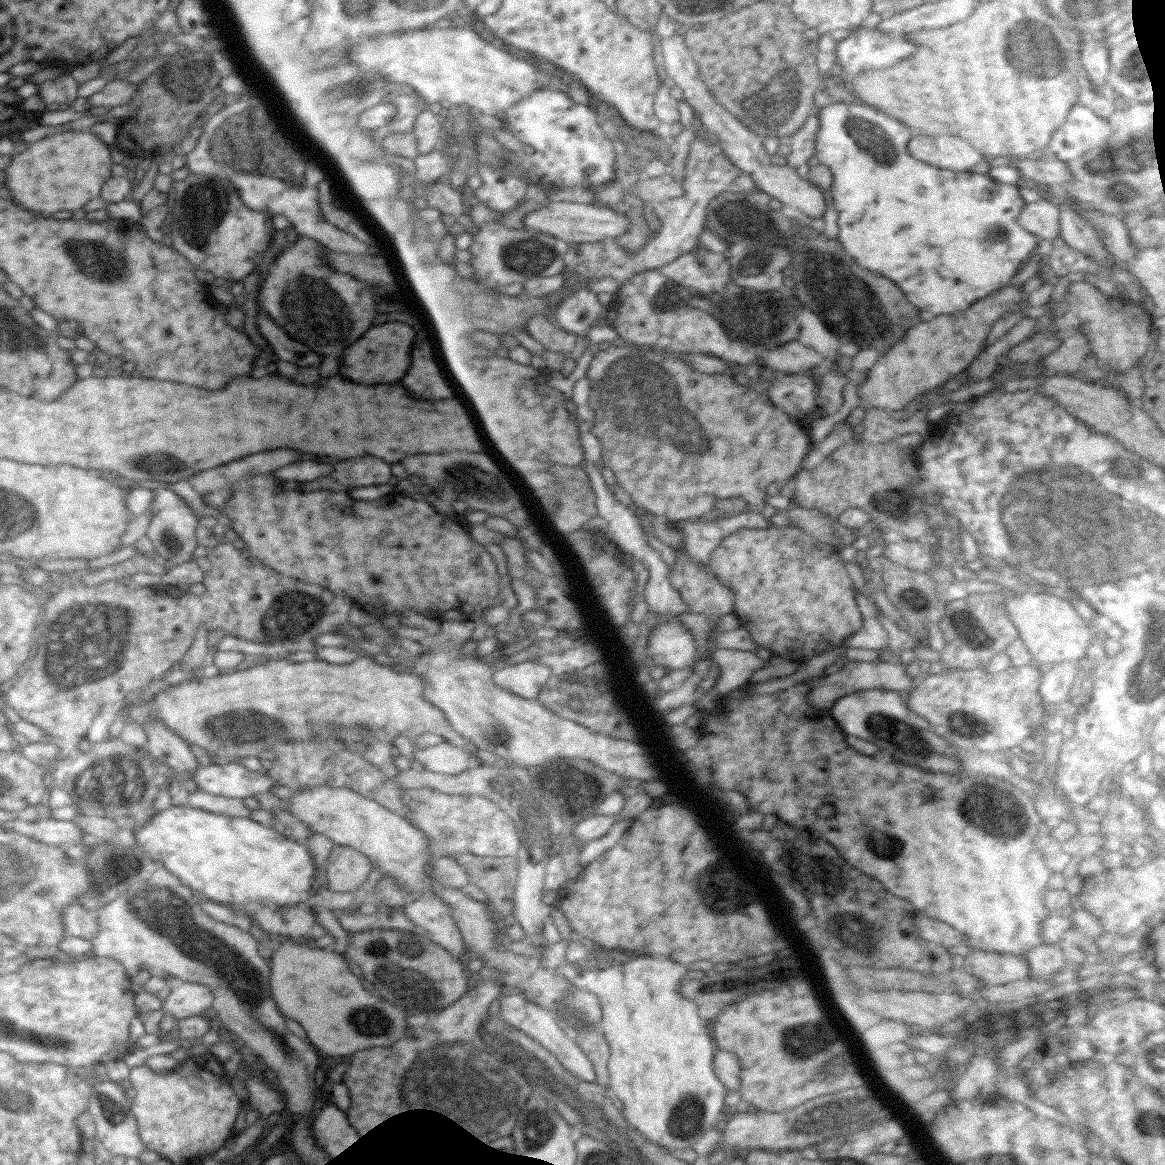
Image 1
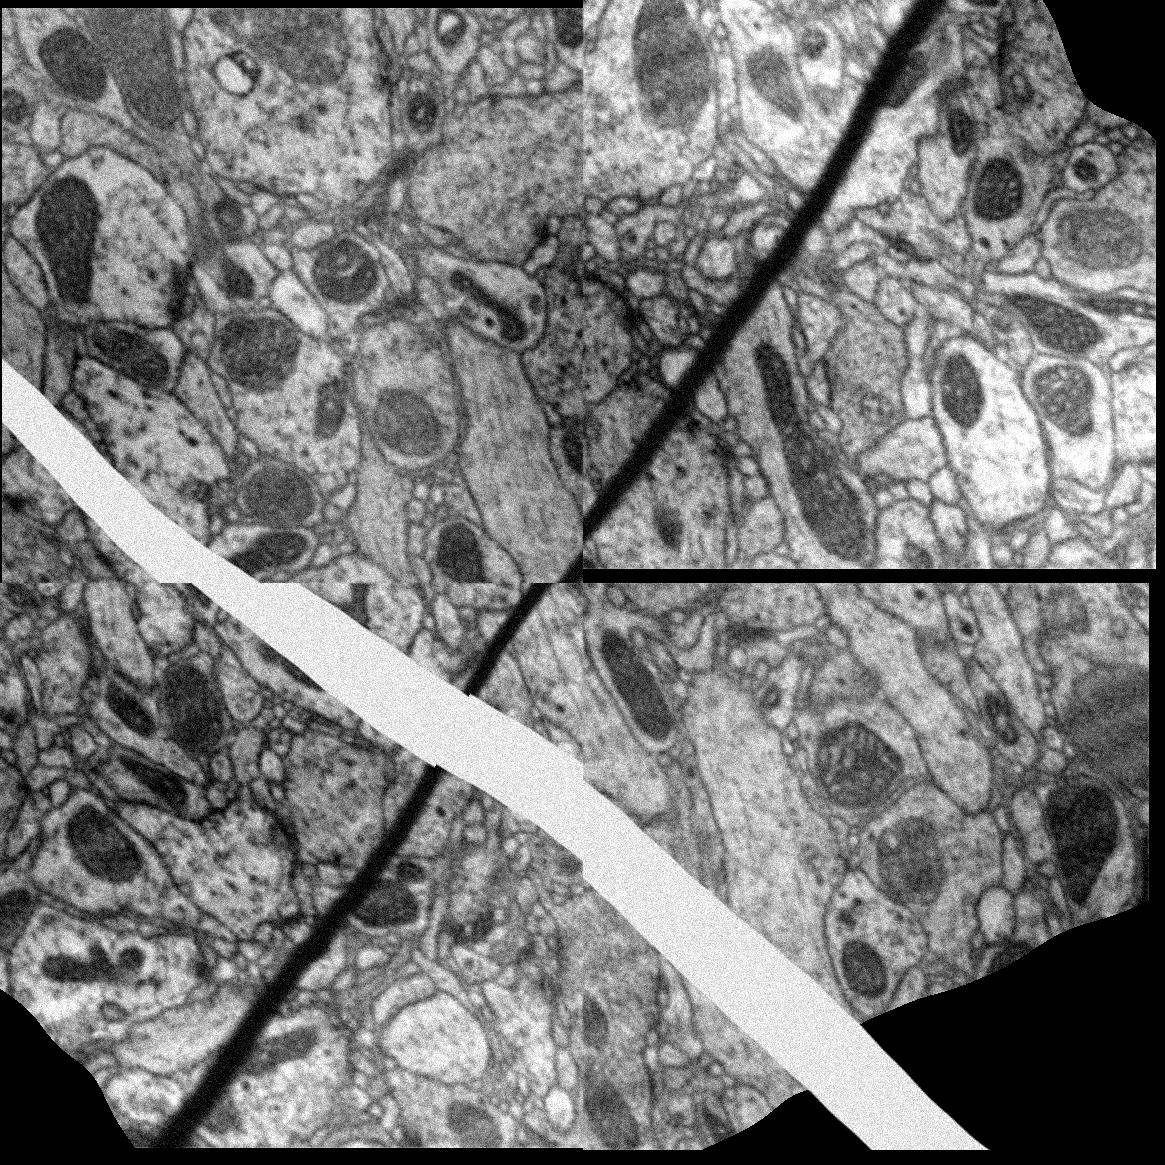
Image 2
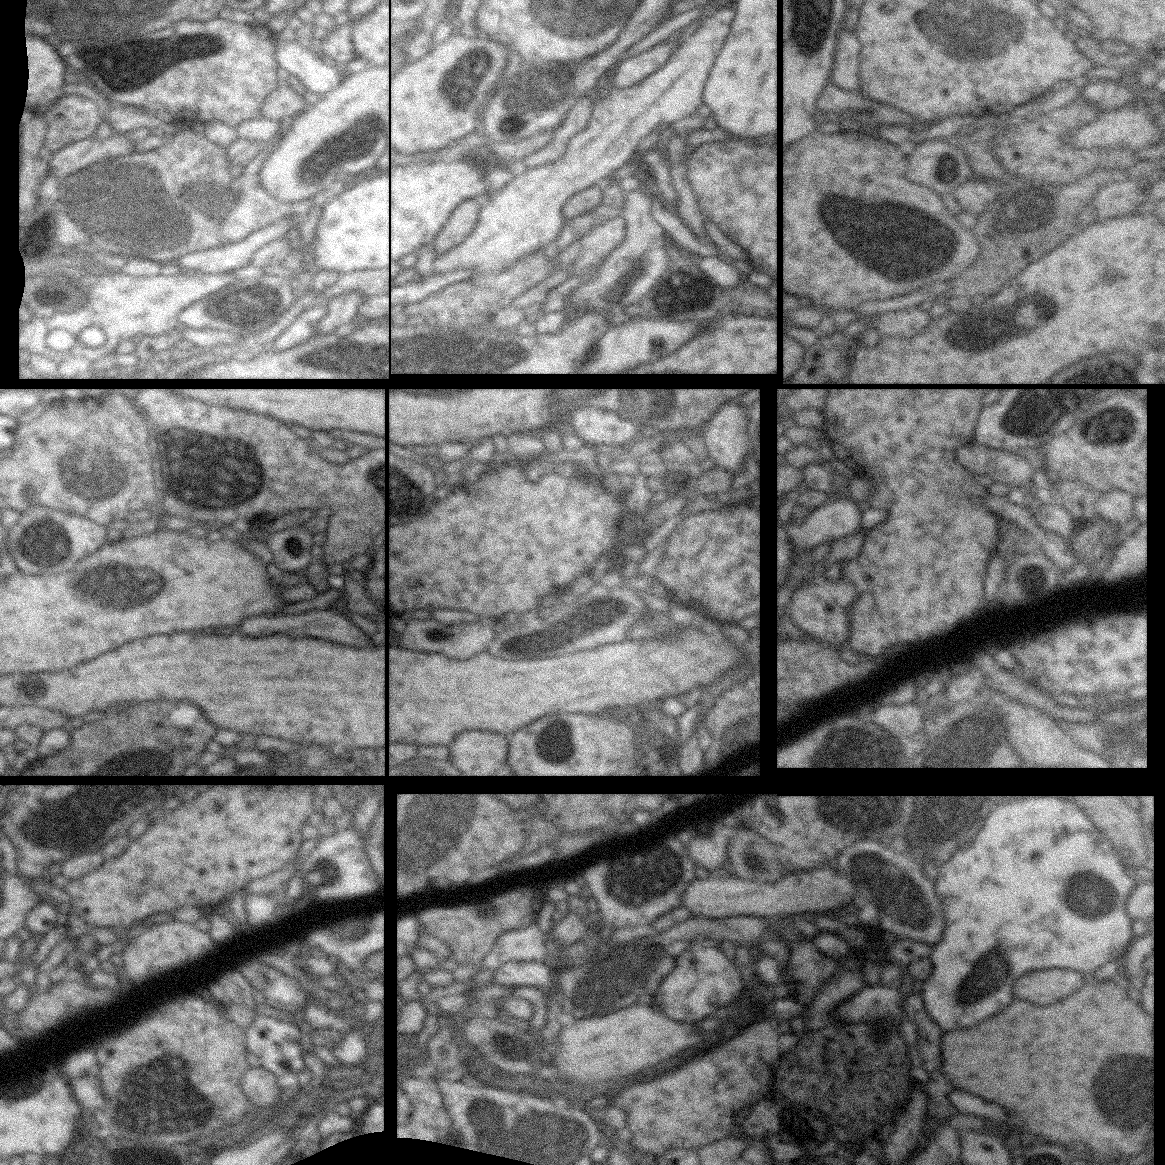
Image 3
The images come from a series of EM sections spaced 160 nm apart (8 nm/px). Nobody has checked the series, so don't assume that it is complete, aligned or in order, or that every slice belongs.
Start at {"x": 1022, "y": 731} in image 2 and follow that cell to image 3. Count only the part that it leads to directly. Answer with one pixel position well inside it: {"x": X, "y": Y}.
{"x": 250, "y": 306}

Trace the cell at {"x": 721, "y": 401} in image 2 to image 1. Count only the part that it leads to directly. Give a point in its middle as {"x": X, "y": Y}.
{"x": 526, "y": 680}

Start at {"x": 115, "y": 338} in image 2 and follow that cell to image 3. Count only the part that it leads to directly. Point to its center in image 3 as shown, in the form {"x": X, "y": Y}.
{"x": 907, "y": 905}

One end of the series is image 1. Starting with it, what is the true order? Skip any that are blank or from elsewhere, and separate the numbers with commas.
1, 3, 2

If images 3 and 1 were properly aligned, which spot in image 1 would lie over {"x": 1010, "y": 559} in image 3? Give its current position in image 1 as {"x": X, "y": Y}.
{"x": 886, "y": 602}

